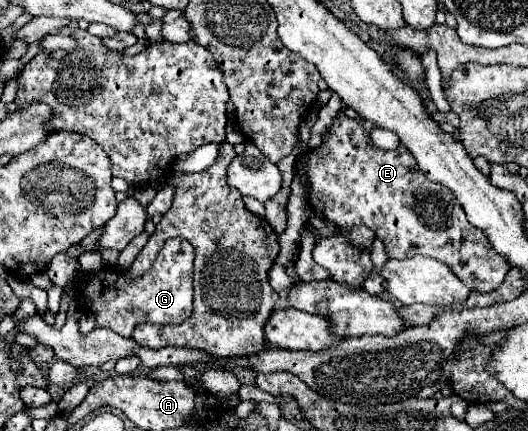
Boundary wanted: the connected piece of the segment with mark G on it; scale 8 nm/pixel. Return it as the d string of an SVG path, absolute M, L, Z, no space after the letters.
M172 238L164 244L152 268L140 278L130 280L126 272L116 268L102 268L100 272L82 276L86 282L80 304L96 314L96 326L114 330L116 334L130 338L136 324L180 324L192 314L192 262L194 248L184 238Z

